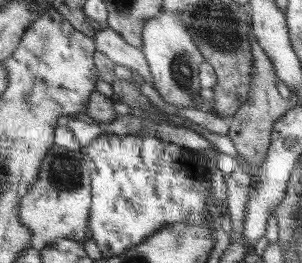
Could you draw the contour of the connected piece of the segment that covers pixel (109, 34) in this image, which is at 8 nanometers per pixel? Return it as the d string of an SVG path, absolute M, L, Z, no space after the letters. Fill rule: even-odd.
M103 23L103 28L97 30L95 38L100 54L110 58L116 65L129 68L142 82L154 83L141 47L128 44L106 23Z

